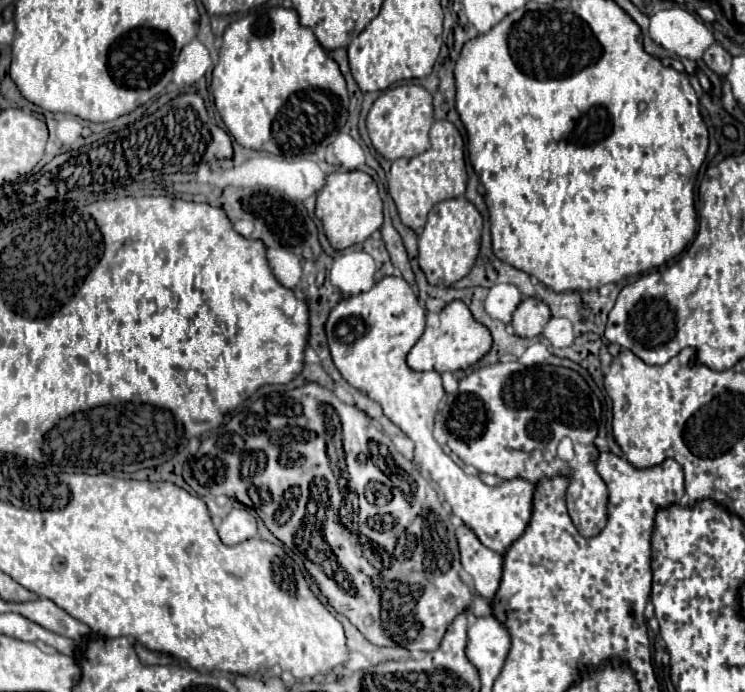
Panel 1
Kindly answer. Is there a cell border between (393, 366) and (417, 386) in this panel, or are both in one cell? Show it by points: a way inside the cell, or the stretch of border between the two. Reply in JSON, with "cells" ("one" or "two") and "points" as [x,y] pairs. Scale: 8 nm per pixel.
{"cells":"one","points":[[414,392]]}

